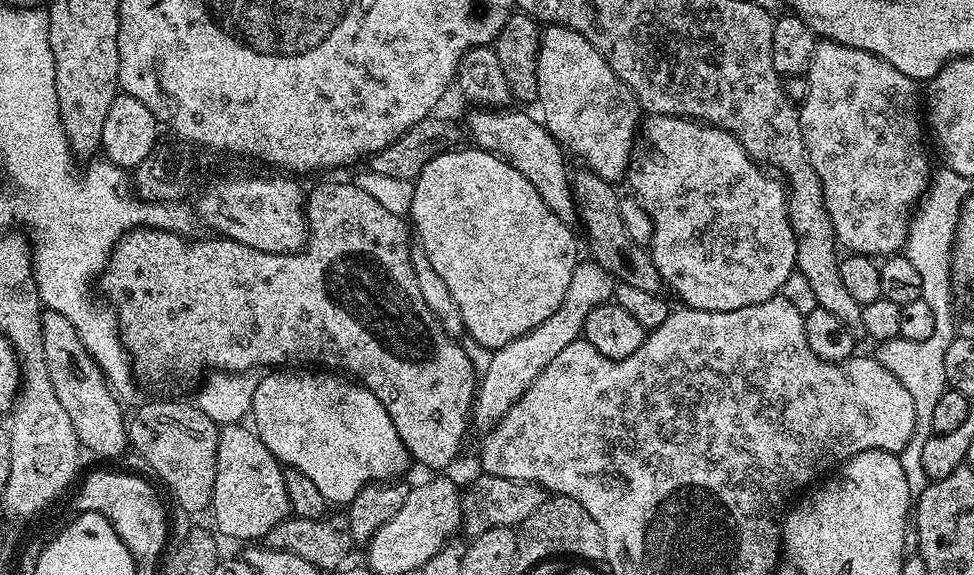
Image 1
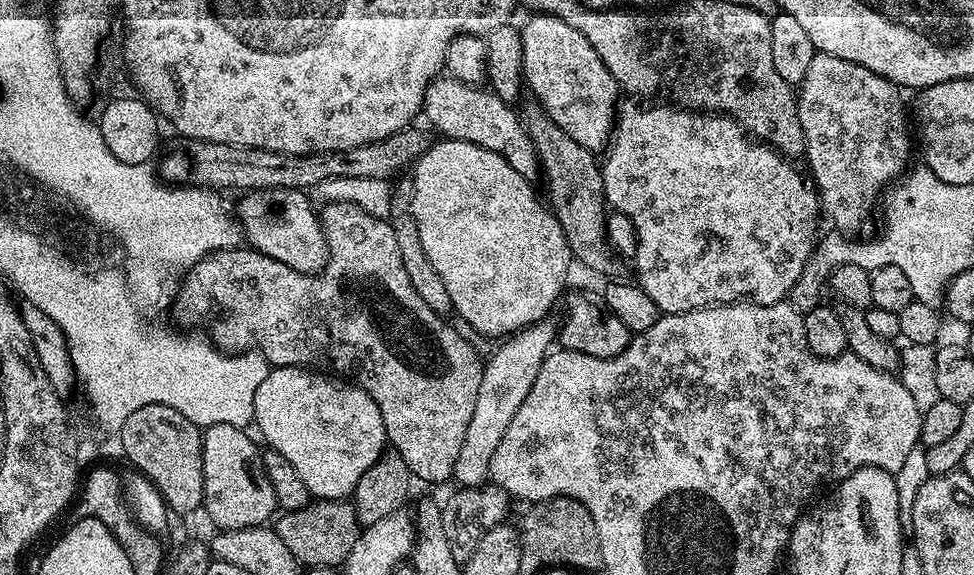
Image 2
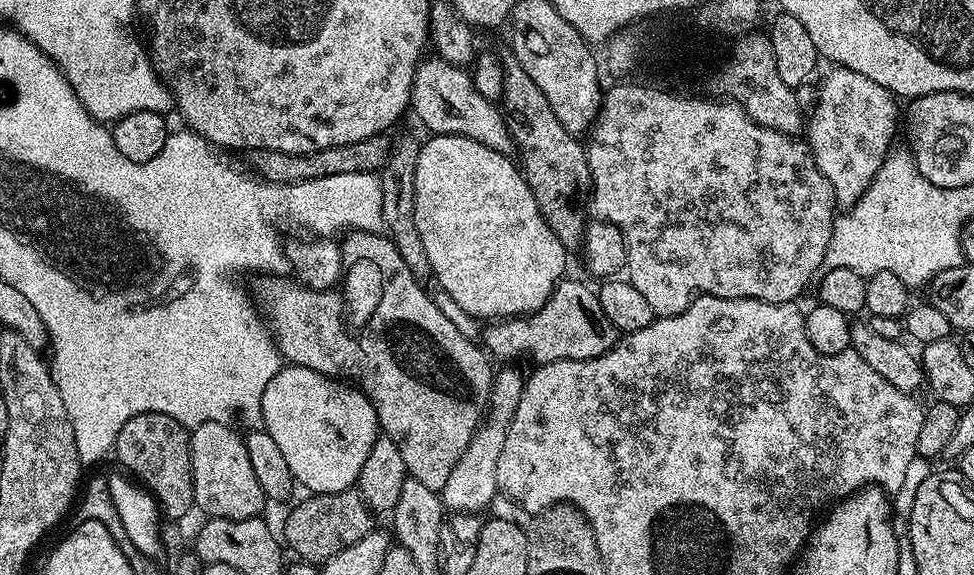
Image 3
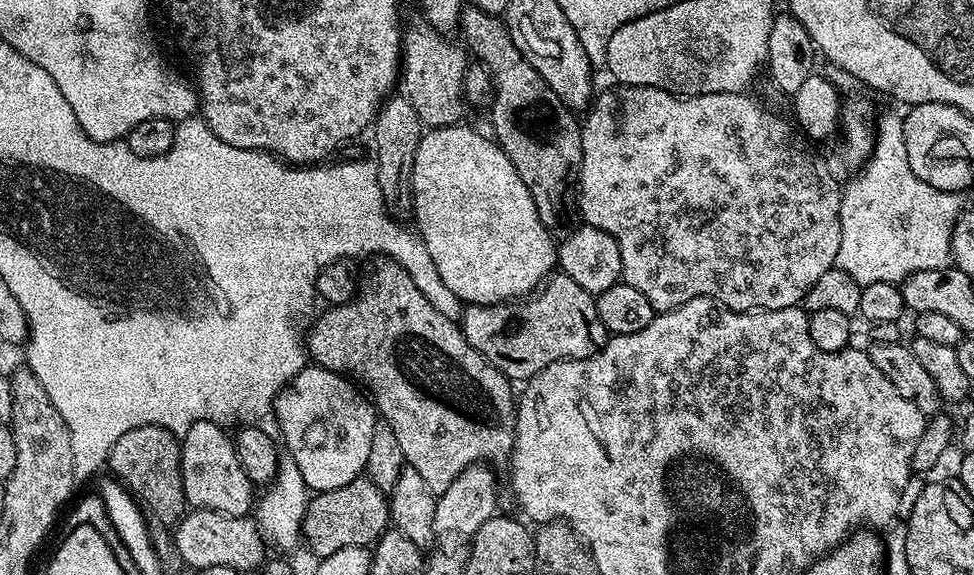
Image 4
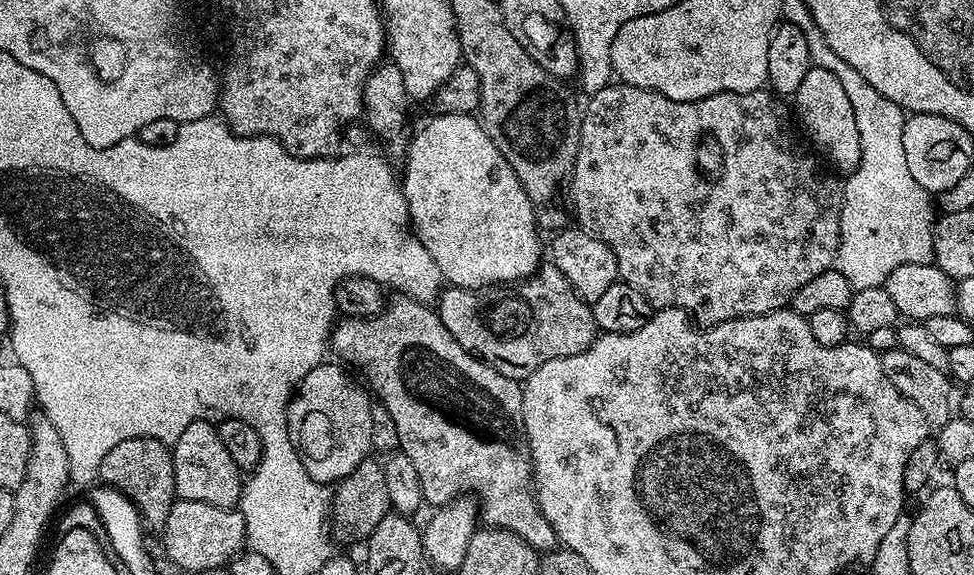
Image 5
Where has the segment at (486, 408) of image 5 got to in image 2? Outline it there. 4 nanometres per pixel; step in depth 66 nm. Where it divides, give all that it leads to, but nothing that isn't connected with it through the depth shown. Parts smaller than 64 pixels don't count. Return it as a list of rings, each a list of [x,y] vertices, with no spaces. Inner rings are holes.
[[[328,202],[323,206],[325,208],[324,212],[322,208],[322,223],[324,234],[328,238],[330,253],[328,267],[323,274],[311,276],[305,272],[299,272],[266,254],[257,252],[251,246],[223,248],[221,252],[210,252],[203,256],[188,271],[182,281],[180,291],[176,294],[174,313],[176,312],[177,318],[184,324],[200,324],[207,316],[220,312],[220,317],[212,324],[210,339],[217,348],[225,353],[243,354],[249,350],[258,350],[261,356],[267,358],[269,365],[277,368],[327,370],[340,378],[354,378],[358,387],[366,390],[370,398],[374,398],[382,414],[382,422],[386,426],[388,444],[402,458],[402,462],[406,462],[413,477],[417,481],[425,480],[428,484],[440,484],[443,480],[451,481],[458,450],[462,450],[462,442],[466,438],[466,426],[470,426],[470,418],[474,418],[474,402],[478,402],[478,386],[481,385],[485,361],[481,353],[476,352],[474,346],[470,346],[470,342],[466,342],[466,338],[462,338],[462,334],[458,334],[458,330],[445,317],[439,316],[437,312],[430,310],[430,306],[426,306],[426,302],[422,302],[418,290],[414,290],[414,286],[410,283],[410,274],[406,274],[398,250],[398,238],[394,238],[394,230],[387,219],[371,216],[366,210],[359,208],[355,202]]]

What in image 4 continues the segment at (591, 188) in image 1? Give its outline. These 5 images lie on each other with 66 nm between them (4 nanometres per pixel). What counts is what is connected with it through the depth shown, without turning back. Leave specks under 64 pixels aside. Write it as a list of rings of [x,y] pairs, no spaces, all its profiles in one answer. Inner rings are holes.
[[[475,6],[465,7],[460,14],[459,29],[464,32],[463,43],[470,52],[472,47],[476,55],[473,57],[483,61],[492,74],[491,135],[506,158],[514,162],[518,178],[526,182],[526,190],[530,190],[530,198],[534,198],[538,218],[547,228],[556,230],[560,224],[560,211],[564,208],[564,195],[568,192],[568,179],[579,173],[582,162],[581,121],[577,113],[568,109],[562,98],[550,90],[542,74],[526,62],[522,50],[518,50],[518,46],[514,46],[514,38],[510,38],[508,25],[499,15],[483,12]]]

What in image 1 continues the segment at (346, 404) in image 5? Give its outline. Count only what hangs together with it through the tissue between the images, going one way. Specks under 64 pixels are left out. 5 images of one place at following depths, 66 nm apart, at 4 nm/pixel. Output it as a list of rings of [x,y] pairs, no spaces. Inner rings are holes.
[[[272,370],[269,372],[272,372],[269,376],[263,377],[261,375],[256,382],[250,413],[250,420],[253,420],[251,423],[254,425],[254,431],[259,436],[261,442],[270,450],[270,454],[274,454],[281,465],[306,474],[306,478],[310,478],[310,482],[314,482],[314,486],[318,486],[318,494],[322,494],[329,505],[336,506],[336,504],[341,504],[341,506],[347,506],[352,503],[354,497],[367,484],[388,482],[393,478],[403,477],[400,475],[407,470],[408,464],[410,465],[408,451],[402,442],[402,438],[398,438],[398,430],[394,430],[394,422],[390,422],[390,414],[386,414],[386,406],[382,406],[382,402],[378,402],[378,398],[370,389],[364,387],[359,382],[353,382],[351,379],[345,378],[343,375],[329,374],[324,370]]]

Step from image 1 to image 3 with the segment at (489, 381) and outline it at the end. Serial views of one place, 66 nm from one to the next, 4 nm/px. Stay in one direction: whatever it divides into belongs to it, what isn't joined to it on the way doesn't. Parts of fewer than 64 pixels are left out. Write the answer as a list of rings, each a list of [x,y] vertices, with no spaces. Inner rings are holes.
[[[505,367],[506,370],[495,373],[492,384],[492,395],[488,398],[486,419],[477,428],[470,446],[458,458],[454,470],[450,470],[450,478],[446,478],[446,486],[442,489],[442,499],[449,513],[480,514],[480,511],[498,496],[496,479],[498,478],[498,458],[502,454],[502,446],[506,442],[508,423],[514,418],[514,410],[518,410],[518,402],[522,398],[524,376]]]

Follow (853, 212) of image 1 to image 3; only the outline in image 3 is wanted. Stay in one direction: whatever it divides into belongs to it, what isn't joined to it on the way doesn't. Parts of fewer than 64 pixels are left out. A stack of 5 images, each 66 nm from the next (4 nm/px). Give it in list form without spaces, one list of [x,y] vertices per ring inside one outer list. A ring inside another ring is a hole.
[[[839,66],[831,70],[833,72],[818,84],[814,111],[806,120],[806,143],[812,149],[818,170],[822,170],[826,182],[834,186],[837,205],[847,210],[862,198],[894,147],[898,100],[878,86],[874,78],[866,78],[866,74]]]

